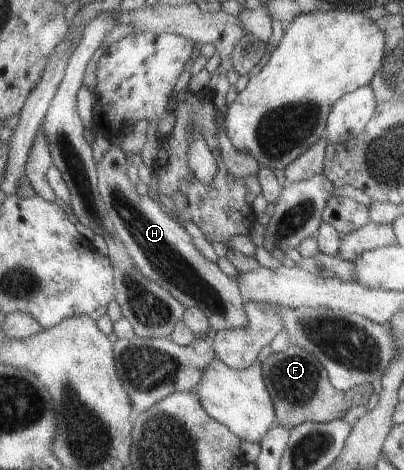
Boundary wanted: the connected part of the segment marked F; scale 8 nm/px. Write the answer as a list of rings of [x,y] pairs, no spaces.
[[[291,344],[286,350],[269,354],[260,362],[260,369],[273,405],[275,423],[285,428],[293,428],[305,421],[322,423],[340,419],[351,406],[365,406],[373,392],[370,384],[360,384],[345,392],[338,391],[329,384],[324,366],[315,356]]]

